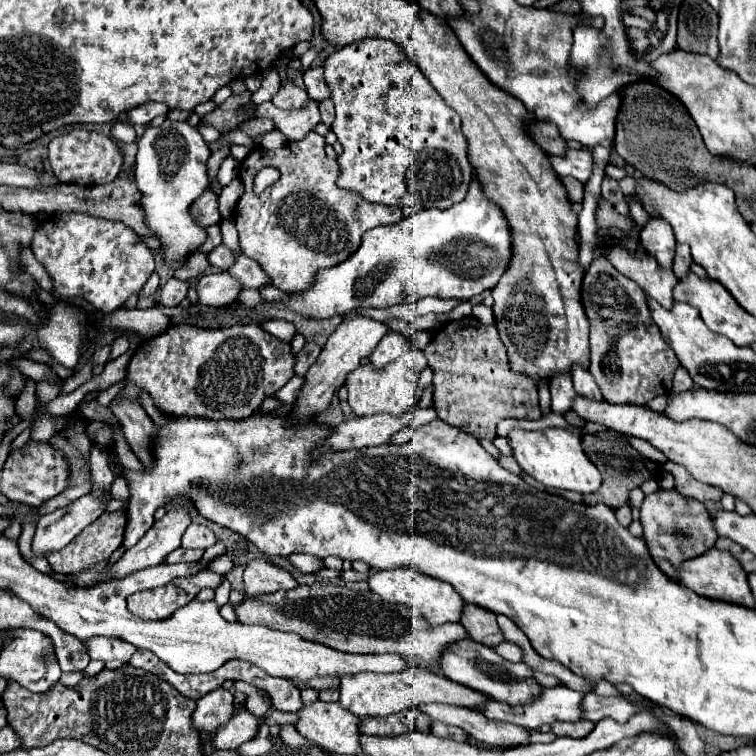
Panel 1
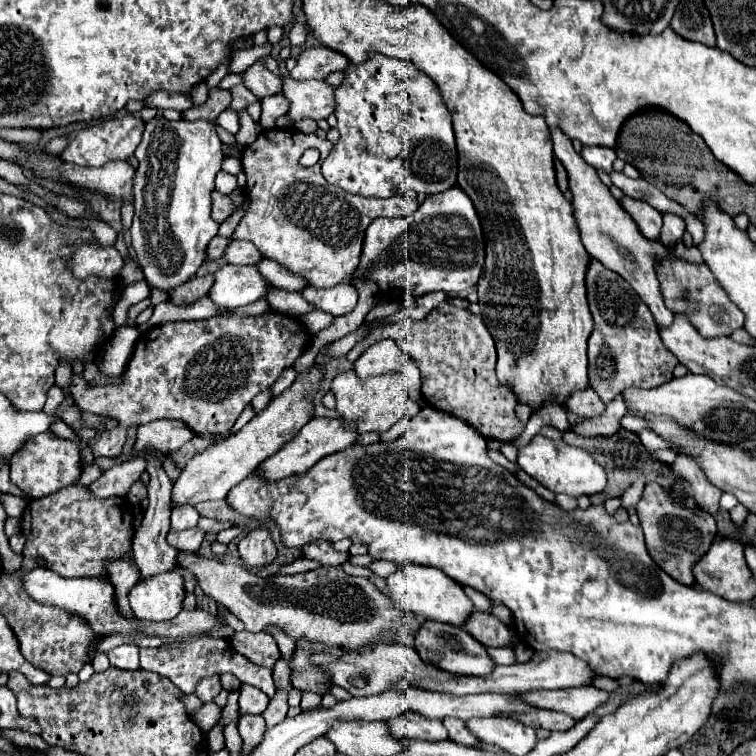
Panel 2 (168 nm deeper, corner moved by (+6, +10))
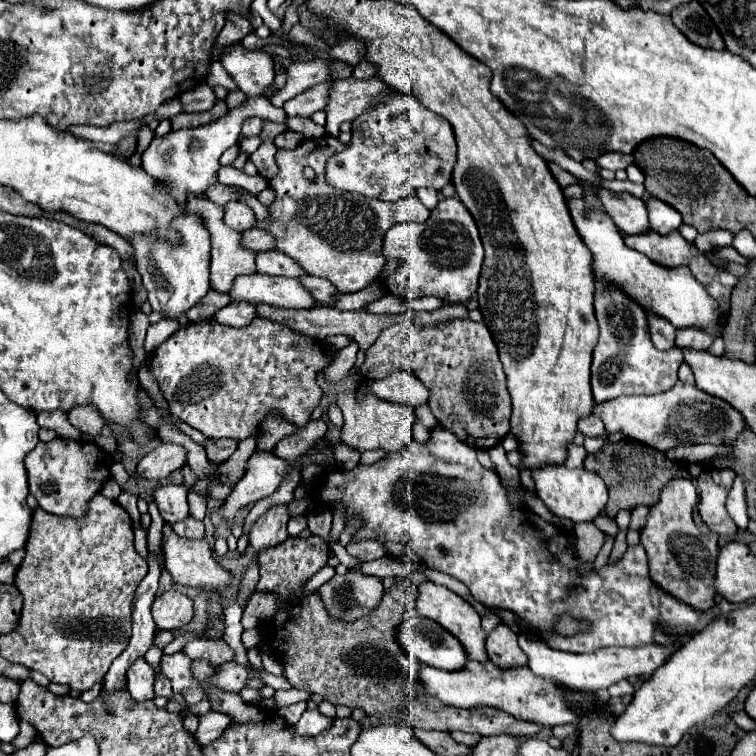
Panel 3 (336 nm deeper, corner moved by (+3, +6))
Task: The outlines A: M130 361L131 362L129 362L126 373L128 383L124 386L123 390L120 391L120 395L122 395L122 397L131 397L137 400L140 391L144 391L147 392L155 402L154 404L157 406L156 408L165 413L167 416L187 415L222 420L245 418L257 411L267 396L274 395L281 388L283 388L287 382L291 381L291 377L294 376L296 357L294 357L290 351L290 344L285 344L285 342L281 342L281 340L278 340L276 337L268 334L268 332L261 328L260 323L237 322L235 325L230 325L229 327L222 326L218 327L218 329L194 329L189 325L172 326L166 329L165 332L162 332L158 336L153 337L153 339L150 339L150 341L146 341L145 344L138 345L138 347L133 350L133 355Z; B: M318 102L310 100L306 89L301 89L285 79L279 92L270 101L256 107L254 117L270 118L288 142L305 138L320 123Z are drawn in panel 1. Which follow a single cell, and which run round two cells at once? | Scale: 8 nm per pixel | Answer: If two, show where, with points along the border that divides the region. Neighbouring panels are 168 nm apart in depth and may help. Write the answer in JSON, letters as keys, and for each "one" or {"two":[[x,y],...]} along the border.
{"A":"one","B":{"two":[[270,100],[277,107],[286,110],[301,108],[310,101]]}}

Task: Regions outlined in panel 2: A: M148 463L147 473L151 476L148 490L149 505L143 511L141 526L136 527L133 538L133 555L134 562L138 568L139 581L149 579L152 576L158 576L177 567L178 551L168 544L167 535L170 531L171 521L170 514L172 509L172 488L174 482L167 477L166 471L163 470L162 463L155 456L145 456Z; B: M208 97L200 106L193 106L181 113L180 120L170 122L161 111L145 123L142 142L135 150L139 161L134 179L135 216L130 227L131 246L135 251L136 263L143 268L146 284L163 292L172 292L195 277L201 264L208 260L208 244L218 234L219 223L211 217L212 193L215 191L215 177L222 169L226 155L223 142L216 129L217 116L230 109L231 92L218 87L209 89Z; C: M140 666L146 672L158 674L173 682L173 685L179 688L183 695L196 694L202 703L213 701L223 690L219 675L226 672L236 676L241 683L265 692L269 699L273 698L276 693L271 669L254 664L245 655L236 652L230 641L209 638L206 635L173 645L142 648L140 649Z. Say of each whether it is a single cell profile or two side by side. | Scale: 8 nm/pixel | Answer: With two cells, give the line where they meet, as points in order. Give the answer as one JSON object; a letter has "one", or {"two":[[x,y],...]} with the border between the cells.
{"A":"one","B":{"two":[[182,119],[194,120],[203,118],[214,121]]},"C":{"two":[[218,675],[214,673],[203,677],[196,684],[194,692]]}}

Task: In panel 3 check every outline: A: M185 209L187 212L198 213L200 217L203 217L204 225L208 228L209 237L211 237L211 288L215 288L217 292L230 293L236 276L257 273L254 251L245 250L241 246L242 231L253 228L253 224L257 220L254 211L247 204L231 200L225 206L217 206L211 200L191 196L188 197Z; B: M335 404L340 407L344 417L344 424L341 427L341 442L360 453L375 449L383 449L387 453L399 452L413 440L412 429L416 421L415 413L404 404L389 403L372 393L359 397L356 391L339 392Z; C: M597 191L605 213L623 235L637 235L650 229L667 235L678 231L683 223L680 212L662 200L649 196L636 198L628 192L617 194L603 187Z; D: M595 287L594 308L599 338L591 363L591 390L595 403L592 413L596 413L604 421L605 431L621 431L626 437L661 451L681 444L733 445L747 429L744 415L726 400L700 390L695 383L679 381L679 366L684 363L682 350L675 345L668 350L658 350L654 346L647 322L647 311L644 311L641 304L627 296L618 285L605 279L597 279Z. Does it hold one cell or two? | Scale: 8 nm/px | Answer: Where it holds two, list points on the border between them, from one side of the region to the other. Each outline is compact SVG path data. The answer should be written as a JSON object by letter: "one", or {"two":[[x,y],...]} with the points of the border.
{"A":{"two":[[223,206],[221,219],[240,233]]},"B":"one","C":{"two":[[644,198],[647,207],[648,226],[650,228]]},"D":{"two":[[679,381],[665,391],[651,394],[624,394],[595,404]]}}

